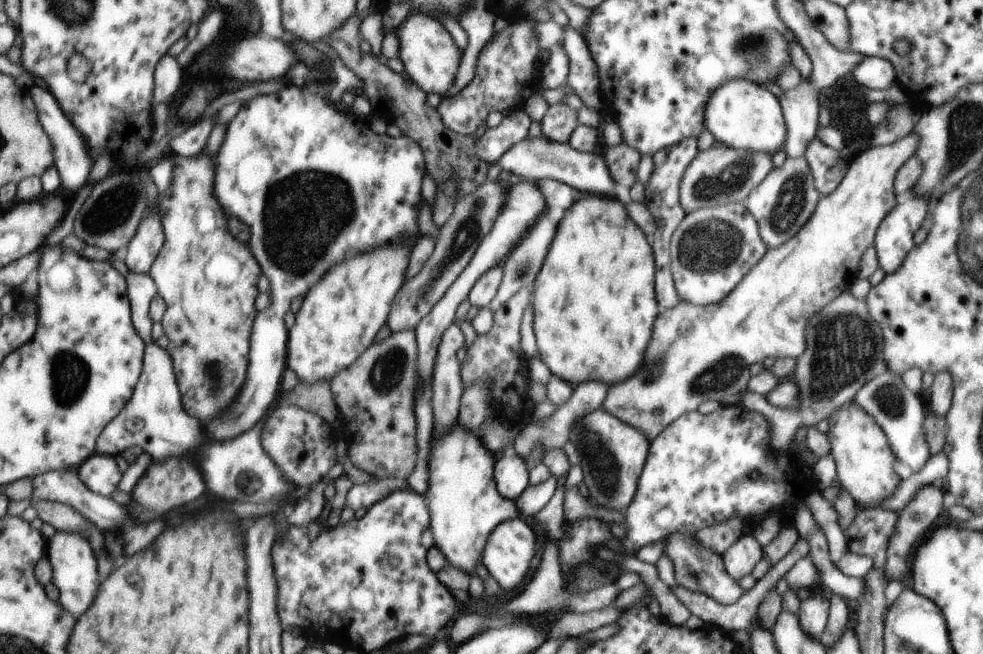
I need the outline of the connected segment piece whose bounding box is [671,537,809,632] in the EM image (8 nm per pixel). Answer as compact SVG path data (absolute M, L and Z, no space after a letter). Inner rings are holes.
M799 537L792 548L777 563L763 572L763 575L755 582L755 586L749 591L745 591L744 594L731 605L722 606L716 604L711 598L700 593L689 593L685 588L682 588L677 584L673 586L671 592L677 598L677 601L680 604L683 604L683 607L690 615L699 618L699 621L703 622L703 624L712 625L713 627L726 632L733 629L744 629L747 632L752 628L752 623L756 620L759 606L766 598L766 595L774 589L776 582L783 577L783 574L786 574L789 571L789 568L791 568L797 560L808 555L808 552L809 545L807 544L807 541L804 538Z

